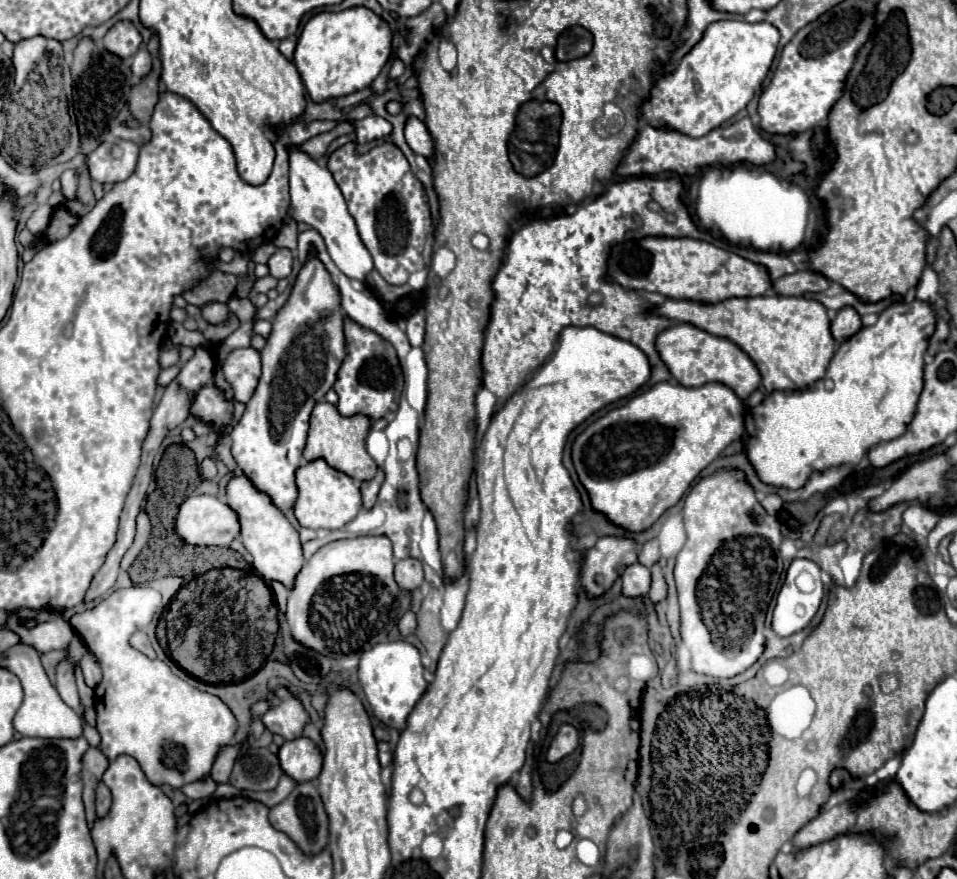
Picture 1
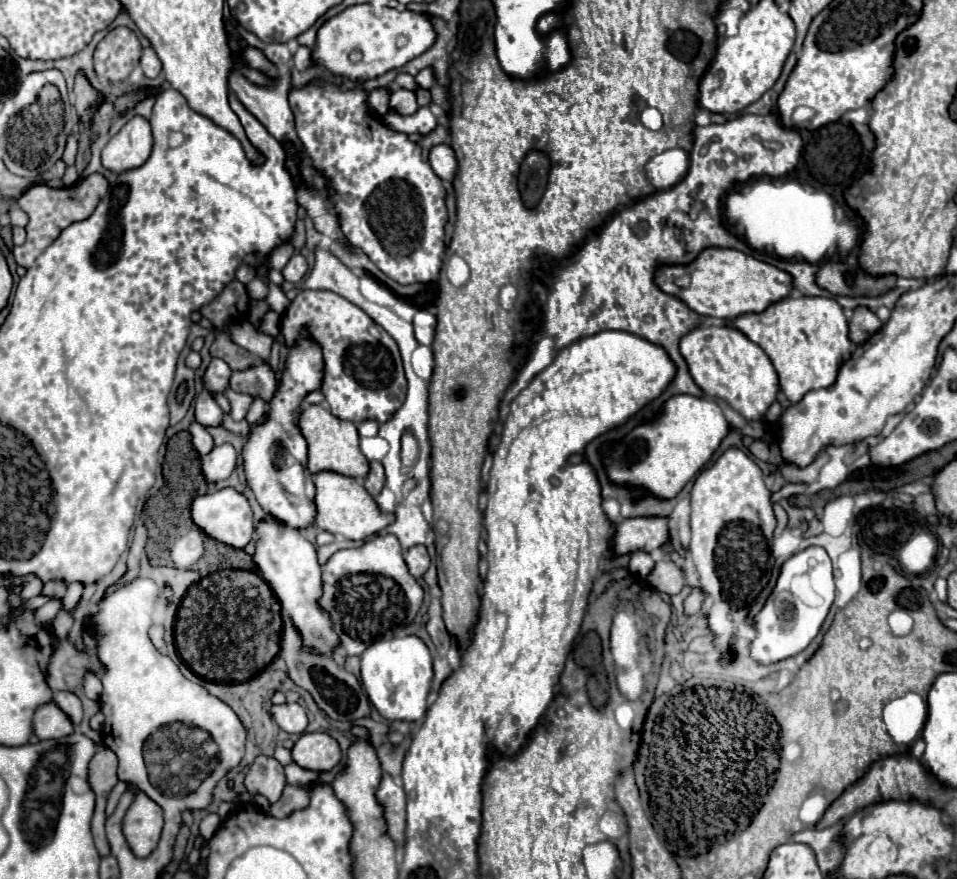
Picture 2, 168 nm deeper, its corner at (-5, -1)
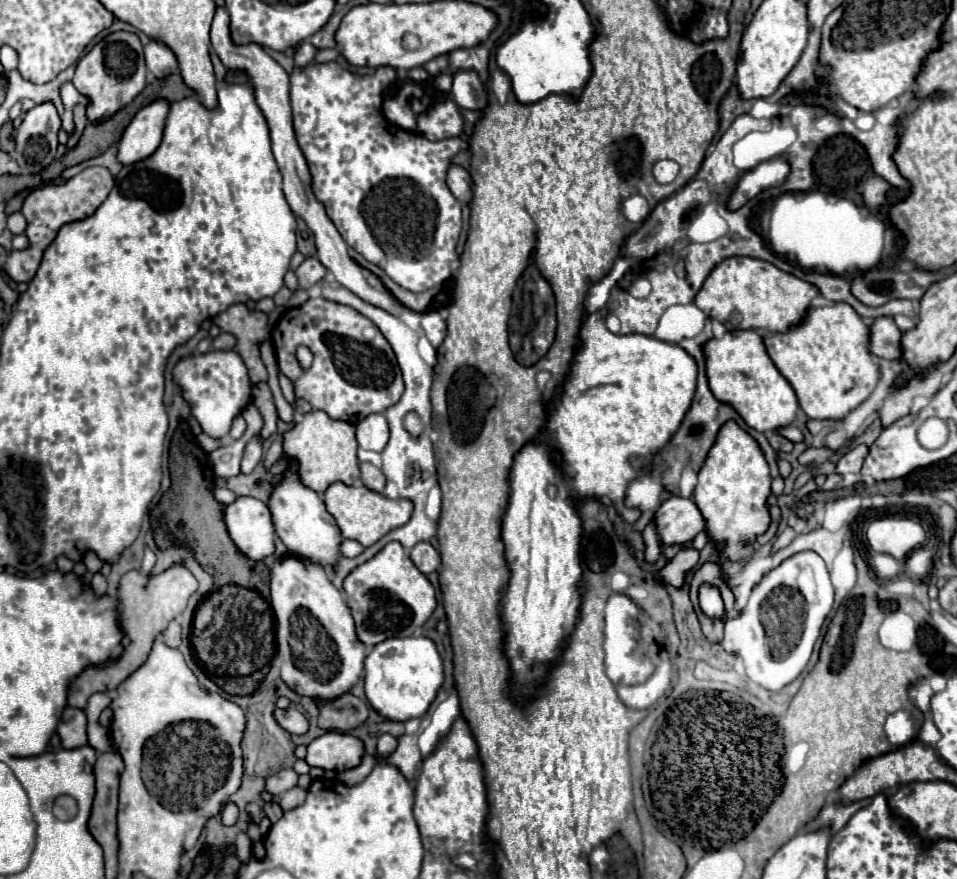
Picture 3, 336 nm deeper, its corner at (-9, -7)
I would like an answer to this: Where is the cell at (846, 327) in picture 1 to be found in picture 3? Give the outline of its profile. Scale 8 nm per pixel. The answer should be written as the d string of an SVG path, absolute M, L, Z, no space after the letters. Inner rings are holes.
M880 317L870 327L870 351L888 361L902 361L902 331L892 317Z

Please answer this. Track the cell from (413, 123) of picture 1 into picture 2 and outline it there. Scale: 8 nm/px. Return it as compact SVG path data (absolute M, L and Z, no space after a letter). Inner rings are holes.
M446 143L434 145L434 147L430 149L428 161L430 161L434 173L436 173L440 179L452 181L452 177L454 177L454 173L456 173L456 157L454 157L454 151L452 151L450 145L446 145Z

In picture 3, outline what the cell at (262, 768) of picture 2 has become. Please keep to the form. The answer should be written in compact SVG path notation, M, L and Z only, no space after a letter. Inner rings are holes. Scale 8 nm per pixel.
M282 769L280 773L268 777L266 791L274 793L274 795L282 795L284 791L292 789L296 783L298 783L298 773L294 769Z

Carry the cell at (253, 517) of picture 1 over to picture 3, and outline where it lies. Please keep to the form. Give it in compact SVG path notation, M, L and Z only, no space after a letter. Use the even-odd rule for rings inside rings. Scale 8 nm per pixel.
M284 557L280 561L276 561L274 569L272 569L272 579L270 579L270 607L274 611L274 619L276 619L276 657L282 661L282 681L292 689L296 691L298 695L304 695L304 697L310 697L312 701L314 699L330 699L330 695L342 695L342 691L350 691L356 681L360 679L362 675L362 661L366 657L366 645L362 641L358 641L358 635L354 631L354 619L350 615L350 607L344 603L340 591L330 583L326 571L322 565L316 565L312 561L302 561L298 557Z

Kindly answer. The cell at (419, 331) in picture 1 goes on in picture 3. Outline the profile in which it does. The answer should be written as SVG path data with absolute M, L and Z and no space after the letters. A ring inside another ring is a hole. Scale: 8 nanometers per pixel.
M428 311L422 315L422 329L426 331L432 347L438 347L446 335L446 319L438 311Z

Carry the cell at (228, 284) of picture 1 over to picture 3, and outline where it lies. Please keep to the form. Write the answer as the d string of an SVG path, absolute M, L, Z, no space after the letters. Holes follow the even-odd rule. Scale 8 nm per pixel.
M238 303L228 307L224 313L214 317L214 323L232 335L238 337L238 345L234 351L238 351L250 371L250 381L262 383L268 381L268 373L264 369L264 363L260 359L260 345L270 337L268 319L262 311L248 311L246 305Z

